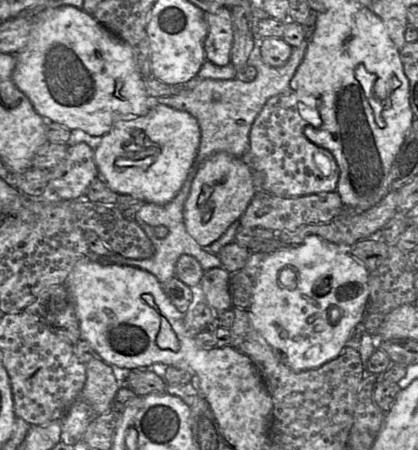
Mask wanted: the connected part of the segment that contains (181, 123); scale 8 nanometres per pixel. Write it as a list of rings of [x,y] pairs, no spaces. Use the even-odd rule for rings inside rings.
[[[154,105],[144,116],[116,122],[94,151],[100,177],[117,194],[165,205],[181,190],[200,144],[198,121],[188,112]]]

